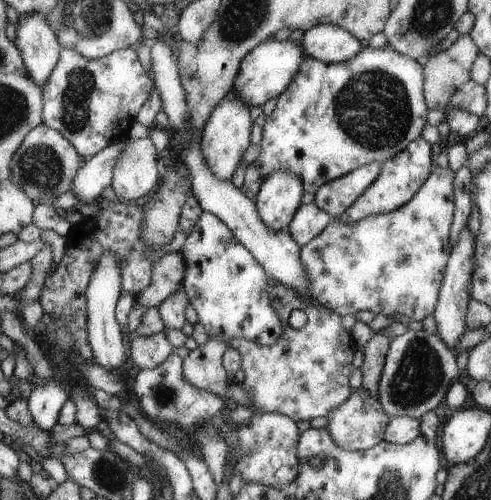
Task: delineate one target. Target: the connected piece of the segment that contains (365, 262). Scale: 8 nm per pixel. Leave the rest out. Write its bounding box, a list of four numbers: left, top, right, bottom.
[299,167,456,321]

